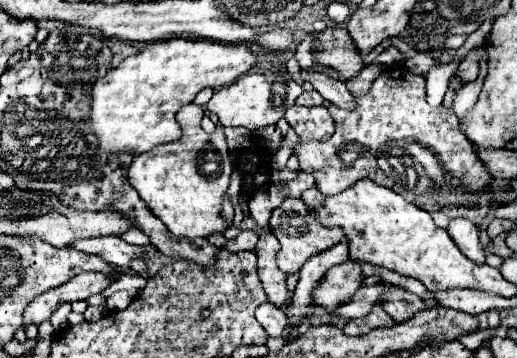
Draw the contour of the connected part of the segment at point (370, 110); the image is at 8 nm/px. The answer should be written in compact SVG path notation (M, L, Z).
M404 67L386 69L374 83L372 91L364 97L356 99L356 111L342 111L334 105L328 107L330 115L336 121L336 131L332 139L326 143L300 143L296 147L296 157L300 161L300 169L314 175L318 189L324 195L336 195L354 185L358 179L370 177L374 183L392 189L394 193L402 195L406 201L414 203L426 211L440 211L446 207L490 207L490 199L476 197L478 193L486 191L492 183L492 175L480 157L474 153L476 149L468 139L462 135L458 117L454 109L446 107L430 107L426 103L426 89L424 77L406 71Z

